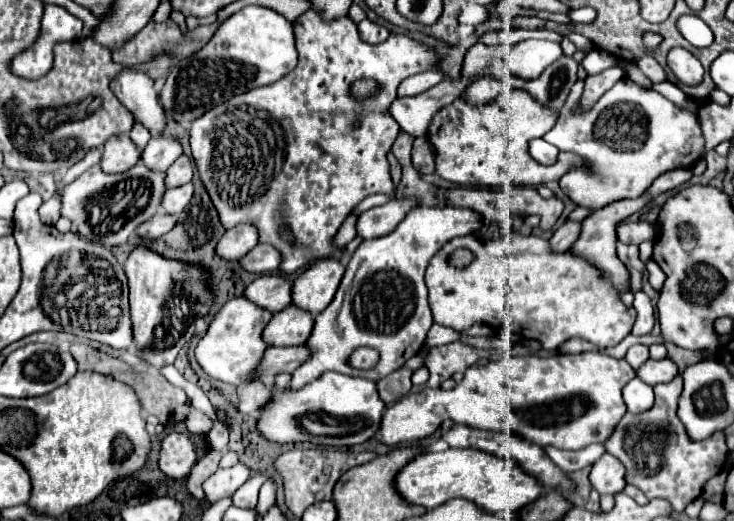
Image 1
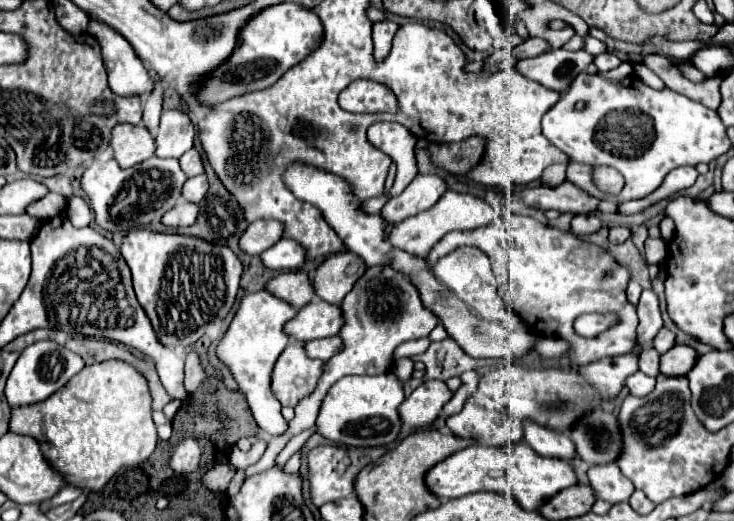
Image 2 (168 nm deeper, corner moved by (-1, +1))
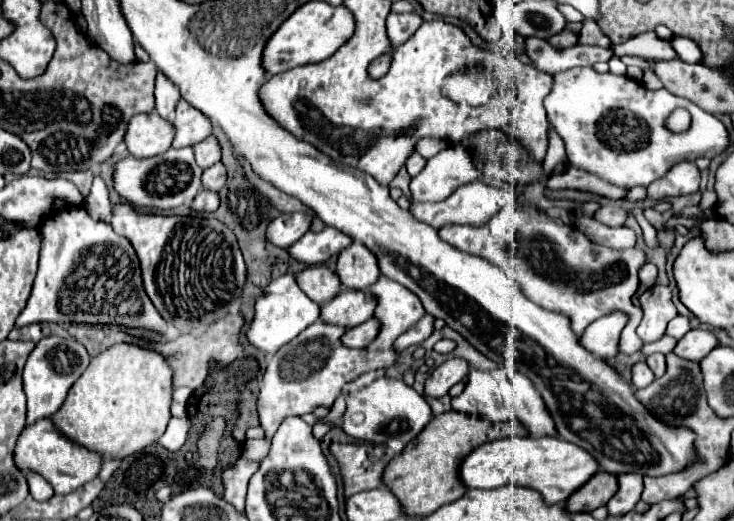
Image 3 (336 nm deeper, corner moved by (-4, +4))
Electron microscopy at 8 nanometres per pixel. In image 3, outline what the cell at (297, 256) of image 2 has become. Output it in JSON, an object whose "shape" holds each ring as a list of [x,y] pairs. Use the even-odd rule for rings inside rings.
{"shape":[[[325,227],[319,233],[307,231],[299,241],[295,241],[295,245],[287,249],[287,253],[299,263],[317,265],[343,251],[349,243],[351,239],[345,237],[345,233],[337,233],[337,229],[333,227]]]}

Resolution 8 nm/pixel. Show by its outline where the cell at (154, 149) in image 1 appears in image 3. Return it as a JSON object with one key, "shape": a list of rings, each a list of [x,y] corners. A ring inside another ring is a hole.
{"shape":[[[185,99],[177,103],[173,127],[175,127],[175,139],[171,147],[175,149],[191,147],[211,135],[211,121],[197,109],[193,109]]]}

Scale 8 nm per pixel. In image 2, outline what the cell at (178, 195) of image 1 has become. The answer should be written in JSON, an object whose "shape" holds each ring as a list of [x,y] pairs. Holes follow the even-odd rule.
{"shape":[[[200,174],[200,176],[194,176],[190,178],[184,188],[182,188],[182,196],[188,200],[188,202],[200,202],[208,192],[208,178],[206,174]]]}

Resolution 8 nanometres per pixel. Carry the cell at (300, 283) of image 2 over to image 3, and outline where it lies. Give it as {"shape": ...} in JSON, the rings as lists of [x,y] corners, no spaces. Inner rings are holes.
{"shape":[[[307,267],[297,275],[299,289],[315,303],[327,303],[339,291],[339,277],[329,267]]]}

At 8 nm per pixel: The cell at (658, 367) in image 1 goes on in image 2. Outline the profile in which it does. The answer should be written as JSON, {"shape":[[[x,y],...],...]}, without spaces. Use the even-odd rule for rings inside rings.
{"shape":[[[676,344],[670,348],[666,354],[660,358],[660,372],[666,376],[682,376],[688,374],[690,368],[696,364],[696,350],[690,346],[680,346]]]}

